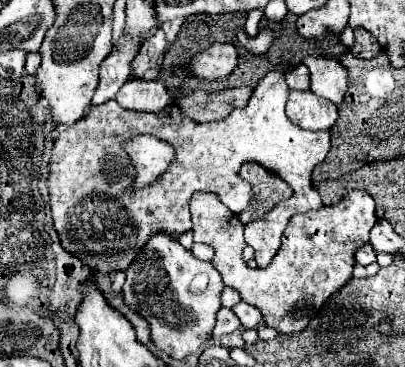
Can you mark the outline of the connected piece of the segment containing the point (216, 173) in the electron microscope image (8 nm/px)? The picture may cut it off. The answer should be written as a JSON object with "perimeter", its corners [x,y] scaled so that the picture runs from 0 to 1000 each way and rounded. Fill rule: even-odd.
{"perimeter":[[[672,193],[637,226],[602,297],[578,297],[543,330],[474,335],[474,324],[444,313],[430,286],[390,308],[316,302],[296,292],[286,270],[227,292],[202,335],[183,335],[143,368],[119,450],[128,613],[153,673],[212,728],[257,749],[311,738],[380,635],[415,635],[440,651],[474,624],[474,526],[528,526],[578,586],[612,569],[627,520],[612,493],[588,482],[588,460],[607,439],[632,439],[726,515],[721,537],[691,548],[652,597],[607,613],[607,662],[627,673],[637,728],[657,728],[691,673],[691,646],[711,602],[731,580],[770,575],[795,559],[785,520],[770,515],[765,471],[815,411],[815,351],[751,357],[726,341],[701,308],[706,270],[706,215],[696,199]],[[356,362],[420,390],[435,406],[435,428],[395,488],[356,515],[331,515],[331,455],[306,411],[306,390]]]}

